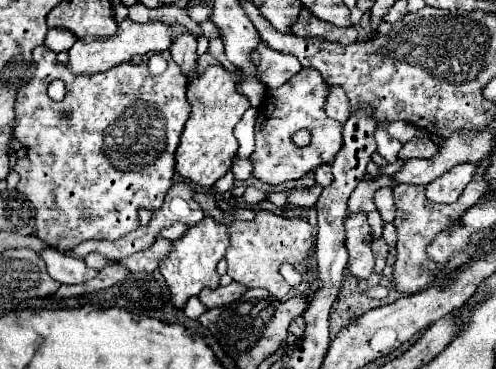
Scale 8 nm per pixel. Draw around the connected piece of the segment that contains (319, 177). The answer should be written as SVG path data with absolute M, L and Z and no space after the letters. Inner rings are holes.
M323 164L323 166L319 166L317 168L317 172L315 172L315 182L319 184L319 186L329 186L331 184L331 180L333 180L333 176L331 176L331 166L329 164Z

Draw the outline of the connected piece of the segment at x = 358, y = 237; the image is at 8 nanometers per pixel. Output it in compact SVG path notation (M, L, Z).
M349 214L345 220L345 248L349 252L347 270L357 278L367 278L373 272L375 256L371 252L371 228L365 214Z

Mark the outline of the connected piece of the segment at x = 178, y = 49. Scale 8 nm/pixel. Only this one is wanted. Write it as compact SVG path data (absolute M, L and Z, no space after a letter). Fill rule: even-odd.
M179 32L171 44L171 56L173 60L181 66L181 70L185 72L185 76L189 78L189 72L197 68L197 56L195 56L195 50L197 50L197 40L187 34L187 32Z

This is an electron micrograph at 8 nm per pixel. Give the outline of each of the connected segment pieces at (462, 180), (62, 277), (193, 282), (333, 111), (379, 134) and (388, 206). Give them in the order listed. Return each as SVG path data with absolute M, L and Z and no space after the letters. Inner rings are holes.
M467 162L457 164L453 170L449 170L447 174L439 176L437 180L425 186L427 198L433 202L455 202L465 190L465 186L471 182L475 170L477 170L475 164L467 164Z
M47 248L45 252L41 252L41 256L53 280L61 284L83 284L97 276L97 270L89 268L81 258L65 256L63 252L57 252L53 248Z
M207 216L205 220L201 220L199 224L191 226L189 232L173 242L173 252L167 260L163 260L159 264L161 274L169 286L169 294L171 294L171 302L177 310L183 310L187 300L191 296L199 296L199 292L203 288L211 288L215 290L219 286L219 274L217 274L217 262L225 256L227 250L227 226L225 224L217 224L211 216Z
M331 88L327 96L327 114L329 118L345 124L351 116L351 104L341 88Z
M379 126L375 132L375 140L377 140L377 152L387 160L387 162L397 162L397 154L401 150L401 142L395 140L393 136L389 136L389 132L385 130L385 126Z
M383 186L375 192L375 206L377 206L377 212L381 214L383 222L393 222L395 206L393 206L393 190L391 188Z

